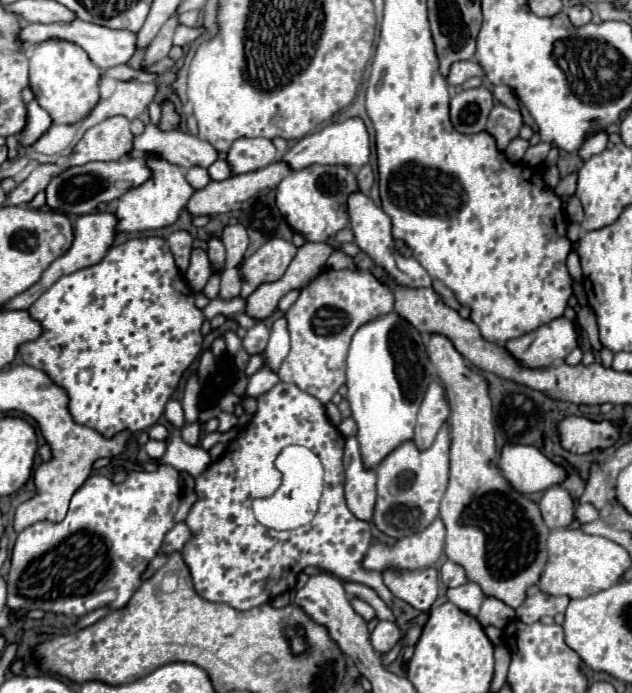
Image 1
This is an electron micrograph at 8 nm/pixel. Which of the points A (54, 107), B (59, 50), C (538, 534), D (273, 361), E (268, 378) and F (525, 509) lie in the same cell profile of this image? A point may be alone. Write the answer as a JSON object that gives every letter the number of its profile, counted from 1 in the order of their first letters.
{"A":1,"B":1,"C":2,"D":3,"E":4,"F":2}

